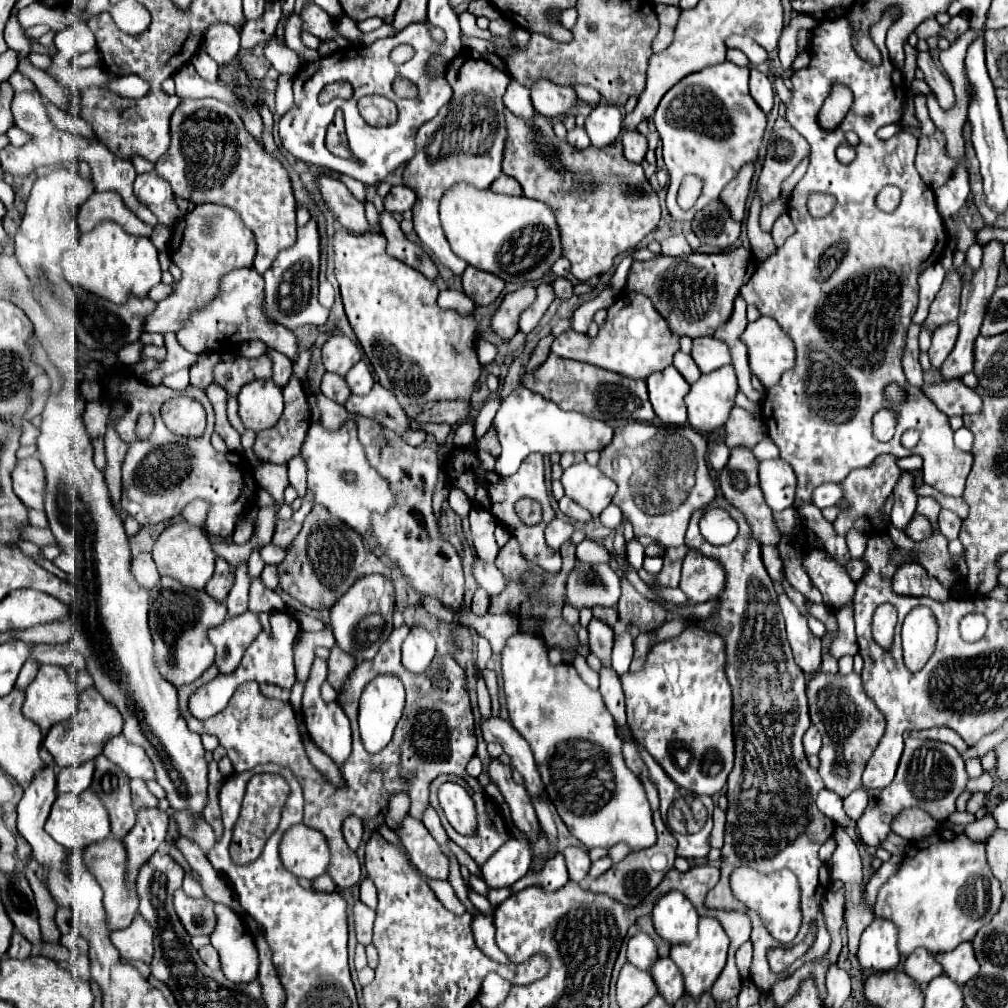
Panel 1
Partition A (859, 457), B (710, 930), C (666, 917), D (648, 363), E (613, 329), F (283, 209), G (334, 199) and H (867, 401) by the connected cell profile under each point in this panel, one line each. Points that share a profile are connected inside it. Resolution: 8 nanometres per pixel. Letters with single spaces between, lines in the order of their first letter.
A H
B
C
D E
F
G

